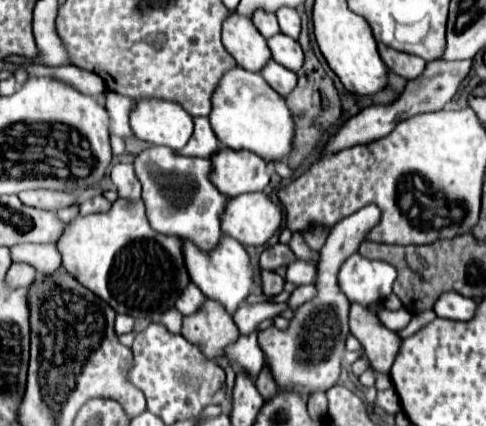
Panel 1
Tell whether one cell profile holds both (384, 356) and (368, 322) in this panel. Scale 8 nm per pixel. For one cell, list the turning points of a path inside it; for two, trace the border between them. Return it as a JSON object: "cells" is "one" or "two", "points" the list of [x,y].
{"cells":"one","points":[[375,339]]}

